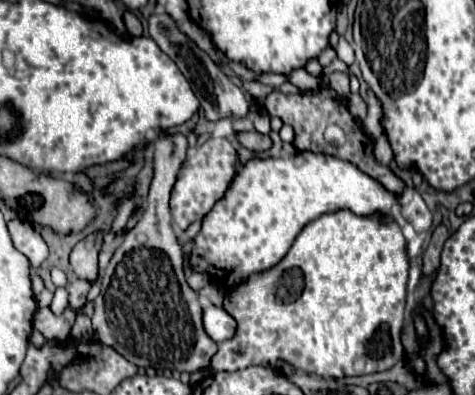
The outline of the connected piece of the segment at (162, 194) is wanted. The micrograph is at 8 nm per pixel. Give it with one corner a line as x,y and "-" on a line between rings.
177,133
171,137
161,137
155,141
155,167
153,181
147,197
147,209
141,215
139,223
125,235
123,243
111,257
103,277
101,277
101,293
97,295
95,315
93,315
93,331
95,339
119,351
127,361
137,367
153,367
157,371
187,371
193,373
209,365
209,359
217,351
215,341
205,333
201,321
201,305
197,301
197,293
187,285
183,275
183,249
175,237
175,229
171,223
169,197
175,185
177,173
185,161
187,153
187,137

